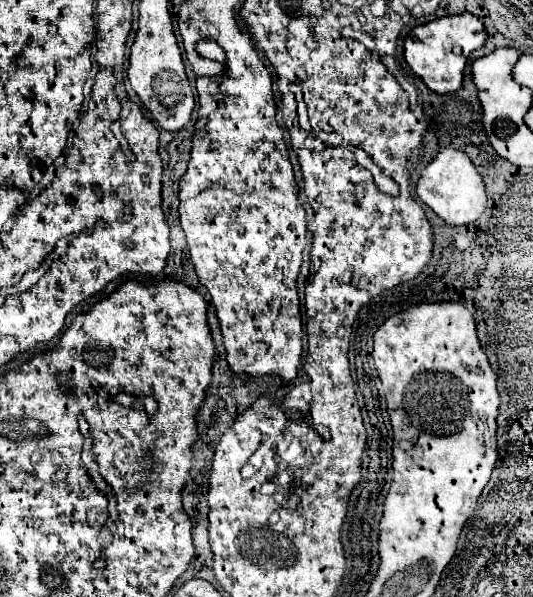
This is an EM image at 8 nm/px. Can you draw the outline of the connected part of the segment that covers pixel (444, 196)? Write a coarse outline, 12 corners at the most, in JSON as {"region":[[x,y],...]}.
{"region":[[444,148],[426,166],[418,198],[446,224],[486,210],[470,156]]}

